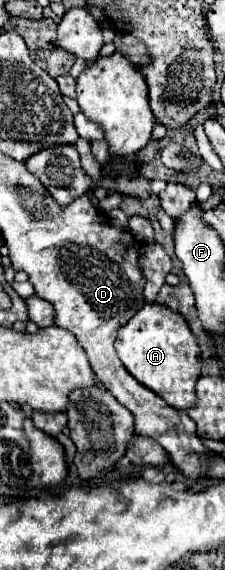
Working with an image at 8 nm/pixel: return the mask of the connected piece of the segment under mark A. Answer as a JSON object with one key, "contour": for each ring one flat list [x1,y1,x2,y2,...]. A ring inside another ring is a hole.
{"contour":[[145,304,121,330,115,350,125,368,149,390,167,400,177,410,195,406,195,382,201,376,201,350,187,320,163,304]]}

